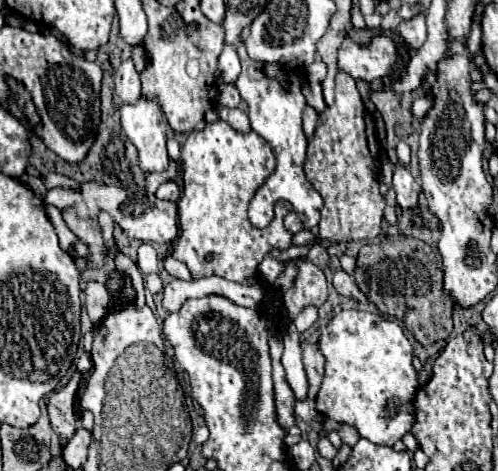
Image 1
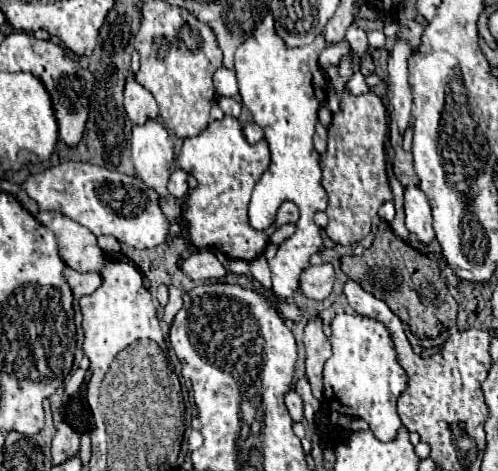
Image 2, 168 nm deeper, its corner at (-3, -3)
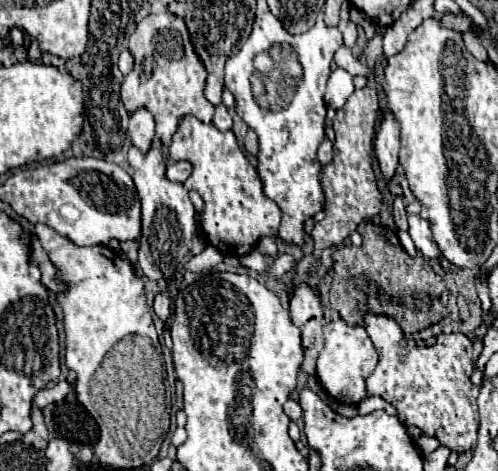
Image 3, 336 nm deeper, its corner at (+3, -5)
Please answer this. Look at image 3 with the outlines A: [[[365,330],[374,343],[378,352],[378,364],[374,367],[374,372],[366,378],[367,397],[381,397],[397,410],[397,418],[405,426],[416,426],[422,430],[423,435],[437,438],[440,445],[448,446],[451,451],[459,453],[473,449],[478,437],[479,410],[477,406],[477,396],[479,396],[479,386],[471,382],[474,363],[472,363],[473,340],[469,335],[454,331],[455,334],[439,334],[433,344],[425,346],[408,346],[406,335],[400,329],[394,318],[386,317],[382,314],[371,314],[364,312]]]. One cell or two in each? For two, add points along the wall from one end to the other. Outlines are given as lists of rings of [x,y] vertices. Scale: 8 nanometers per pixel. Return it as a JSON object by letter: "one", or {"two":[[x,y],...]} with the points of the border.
{"A":"one"}

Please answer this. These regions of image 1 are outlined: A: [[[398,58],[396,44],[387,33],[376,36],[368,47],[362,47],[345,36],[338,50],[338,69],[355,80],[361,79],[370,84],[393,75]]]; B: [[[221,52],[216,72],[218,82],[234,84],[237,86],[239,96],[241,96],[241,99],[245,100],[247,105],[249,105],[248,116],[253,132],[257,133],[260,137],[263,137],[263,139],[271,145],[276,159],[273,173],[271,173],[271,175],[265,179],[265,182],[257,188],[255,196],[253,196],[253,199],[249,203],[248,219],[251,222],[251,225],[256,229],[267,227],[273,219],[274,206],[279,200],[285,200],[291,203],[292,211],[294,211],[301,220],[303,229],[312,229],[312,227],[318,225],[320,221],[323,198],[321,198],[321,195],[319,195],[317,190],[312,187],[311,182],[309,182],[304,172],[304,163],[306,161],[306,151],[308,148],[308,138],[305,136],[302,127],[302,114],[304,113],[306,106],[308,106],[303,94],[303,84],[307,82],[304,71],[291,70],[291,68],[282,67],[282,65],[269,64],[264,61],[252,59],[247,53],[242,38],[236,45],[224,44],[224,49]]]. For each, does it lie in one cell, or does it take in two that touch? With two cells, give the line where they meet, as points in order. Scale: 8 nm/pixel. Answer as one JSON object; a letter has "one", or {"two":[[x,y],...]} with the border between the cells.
{"A":"one","B":{"two":[[235,45],[236,54],[240,62],[240,70],[238,76],[233,81],[234,83]]}}

